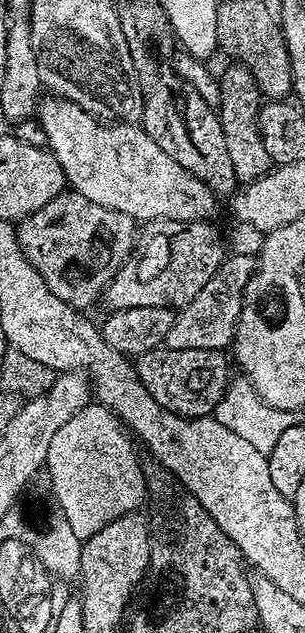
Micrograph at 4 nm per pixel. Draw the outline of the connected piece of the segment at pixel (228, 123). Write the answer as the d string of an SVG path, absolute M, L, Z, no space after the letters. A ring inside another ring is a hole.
M231 63L217 77L220 88L221 111L234 112L222 120L224 138L228 142L228 158L232 158L234 179L239 185L245 186L251 180L259 180L264 174L272 171L272 161L268 150L264 150L264 142L258 129L258 113L264 103L262 91L258 88L256 78L242 64ZM250 112L250 116L248 113Z

